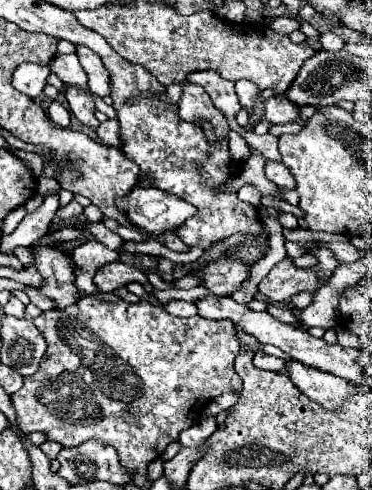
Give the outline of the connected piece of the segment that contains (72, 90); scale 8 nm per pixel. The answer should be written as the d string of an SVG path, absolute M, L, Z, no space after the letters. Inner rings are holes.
M66 86L64 90L64 96L68 100L68 108L70 112L86 126L90 128L96 128L100 122L96 120L94 112L96 112L96 104L94 104L94 96L90 94L90 90L84 90L84 88L78 88L78 86Z

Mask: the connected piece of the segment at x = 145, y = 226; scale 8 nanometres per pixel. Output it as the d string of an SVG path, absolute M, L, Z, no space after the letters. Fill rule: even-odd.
M134 186L126 198L118 198L118 204L126 216L148 234L160 234L162 230L178 228L184 220L198 212L192 204L170 192L142 186Z

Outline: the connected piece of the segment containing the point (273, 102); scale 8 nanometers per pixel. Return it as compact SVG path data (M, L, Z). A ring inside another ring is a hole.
M274 96L264 102L264 114L260 116L262 122L270 124L284 124L298 120L298 106L294 106L286 96Z

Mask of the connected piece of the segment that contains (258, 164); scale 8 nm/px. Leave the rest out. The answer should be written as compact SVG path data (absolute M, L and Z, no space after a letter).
M250 146L250 158L246 160L246 164L244 164L244 172L238 176L238 178L242 178L242 182L244 184L252 184L252 186L256 186L264 196L278 196L278 188L276 188L276 184L272 184L266 176L264 176L264 164L268 162L268 158L262 154L262 152L258 152L256 148L252 148Z

